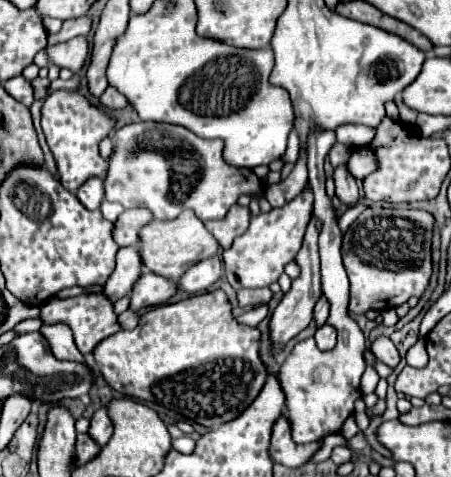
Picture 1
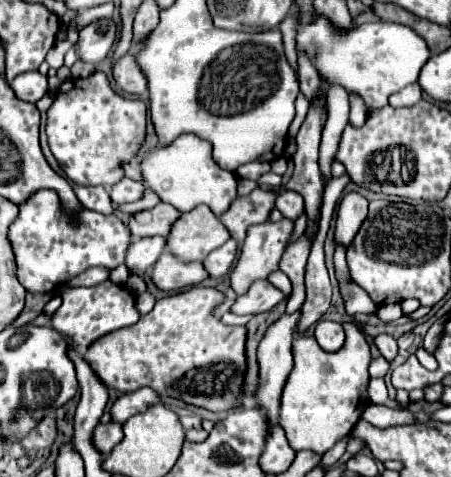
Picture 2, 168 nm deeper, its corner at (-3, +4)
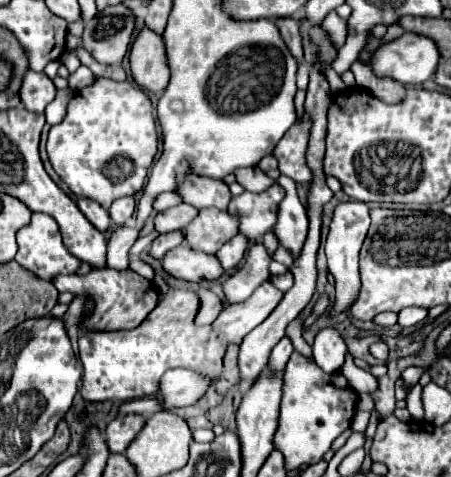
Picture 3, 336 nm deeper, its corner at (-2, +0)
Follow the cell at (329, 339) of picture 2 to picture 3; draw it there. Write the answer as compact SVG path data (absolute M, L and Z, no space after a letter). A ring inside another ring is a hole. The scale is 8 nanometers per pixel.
M332 328L320 330L312 348L314 348L314 362L326 374L338 372L340 366L344 364L346 342L344 342L344 338L336 330L332 330Z

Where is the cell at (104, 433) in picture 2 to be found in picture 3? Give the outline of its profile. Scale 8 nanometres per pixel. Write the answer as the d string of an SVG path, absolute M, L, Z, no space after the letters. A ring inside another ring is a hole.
M126 414L114 418L106 428L110 452L124 452L128 444L138 436L138 432L144 428L144 424L146 418L140 414Z

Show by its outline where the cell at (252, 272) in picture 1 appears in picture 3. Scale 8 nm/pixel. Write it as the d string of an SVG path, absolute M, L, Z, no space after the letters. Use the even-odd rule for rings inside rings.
M262 242L252 244L244 264L240 264L222 284L226 300L230 304L244 302L262 282L266 282L270 278L270 272L268 272L270 260L272 258L268 256Z

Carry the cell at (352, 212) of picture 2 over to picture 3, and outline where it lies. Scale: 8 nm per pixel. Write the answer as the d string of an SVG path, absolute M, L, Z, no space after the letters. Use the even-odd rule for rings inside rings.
M344 202L338 204L336 212L334 212L334 220L330 224L330 232L326 238L326 258L328 258L328 272L334 276L336 280L336 298L334 304L328 312L330 318L348 312L350 306L356 302L358 294L360 294L360 274L358 274L358 254L362 248L362 242L366 238L370 226L370 216L368 216L368 206L362 202Z

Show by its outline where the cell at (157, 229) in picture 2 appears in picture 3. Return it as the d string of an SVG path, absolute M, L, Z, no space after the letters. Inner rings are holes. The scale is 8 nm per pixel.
M180 204L180 206L174 206L174 208L168 208L164 212L160 212L154 220L156 224L156 230L162 234L162 232L172 232L172 230L184 230L194 218L198 216L198 210L190 204Z

